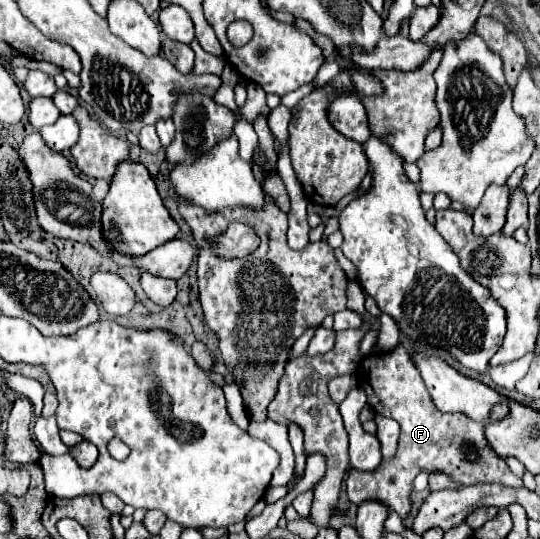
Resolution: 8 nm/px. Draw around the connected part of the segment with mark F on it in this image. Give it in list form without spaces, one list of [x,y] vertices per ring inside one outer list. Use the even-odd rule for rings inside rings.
[[[398,344],[394,350],[382,356],[366,356],[360,362],[358,370],[360,386],[368,394],[368,404],[374,408],[376,414],[384,414],[400,424],[400,444],[396,458],[388,462],[380,462],[380,466],[372,472],[356,472],[350,470],[350,476],[346,480],[348,498],[356,506],[360,506],[366,500],[380,500],[388,506],[390,512],[396,512],[400,520],[406,520],[410,516],[412,508],[412,488],[414,478],[422,470],[428,474],[442,472],[448,474],[456,484],[480,484],[480,482],[498,482],[504,486],[522,486],[520,476],[512,474],[506,462],[488,446],[484,438],[484,424],[474,422],[466,418],[464,414],[444,414],[440,412],[426,386],[420,378],[420,372],[416,370],[414,362],[410,360],[408,352],[402,344]],[[466,444],[468,452],[476,456],[476,460],[470,460],[466,456]]]

